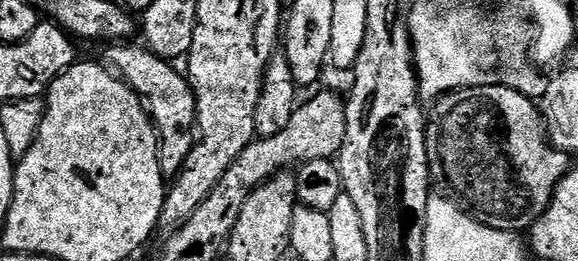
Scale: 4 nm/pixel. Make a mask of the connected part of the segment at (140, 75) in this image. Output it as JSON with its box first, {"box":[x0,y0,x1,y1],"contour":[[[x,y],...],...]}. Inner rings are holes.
{"box":[103,43,198,175],"contour":[[[112,43],[107,46],[103,60],[126,82],[140,100],[144,102],[153,125],[156,127],[160,150],[158,159],[160,169],[166,175],[179,174],[184,168],[184,161],[190,155],[198,140],[198,124],[196,118],[196,96],[189,78],[176,70],[171,61],[163,61],[157,53],[143,44]]]}

